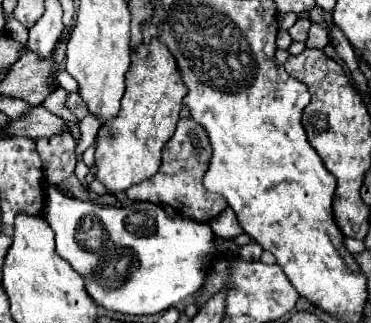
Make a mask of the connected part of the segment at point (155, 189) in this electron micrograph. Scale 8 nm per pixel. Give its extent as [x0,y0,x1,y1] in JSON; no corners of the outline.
[126,117,228,223]

